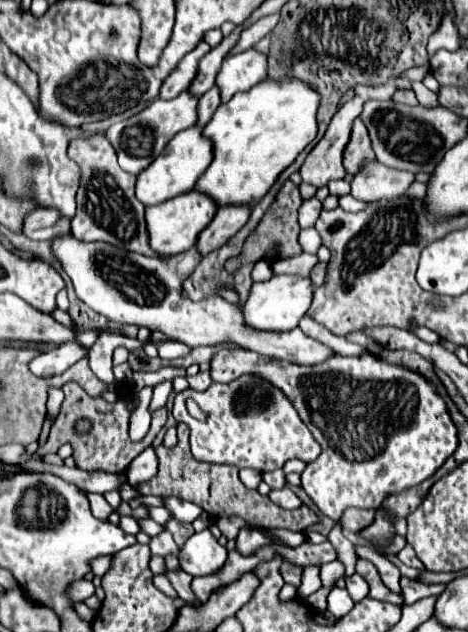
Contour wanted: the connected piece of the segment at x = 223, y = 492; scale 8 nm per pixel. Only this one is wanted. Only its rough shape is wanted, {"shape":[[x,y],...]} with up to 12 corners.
{"shape":[[189,427],[159,445],[159,473],[137,487],[175,495],[215,519],[305,531],[319,515],[287,511],[241,483],[237,467],[193,459]]}

